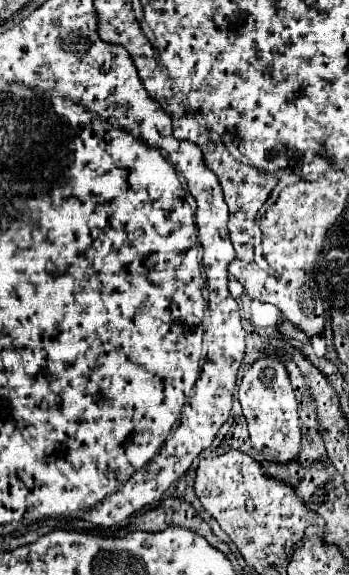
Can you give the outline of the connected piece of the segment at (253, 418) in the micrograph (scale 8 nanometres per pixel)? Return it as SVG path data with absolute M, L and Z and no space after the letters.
M273 357L255 361L241 379L239 403L247 419L251 443L263 455L263 459L285 465L295 461L301 451L301 423L297 415L297 399L289 383L285 365Z

